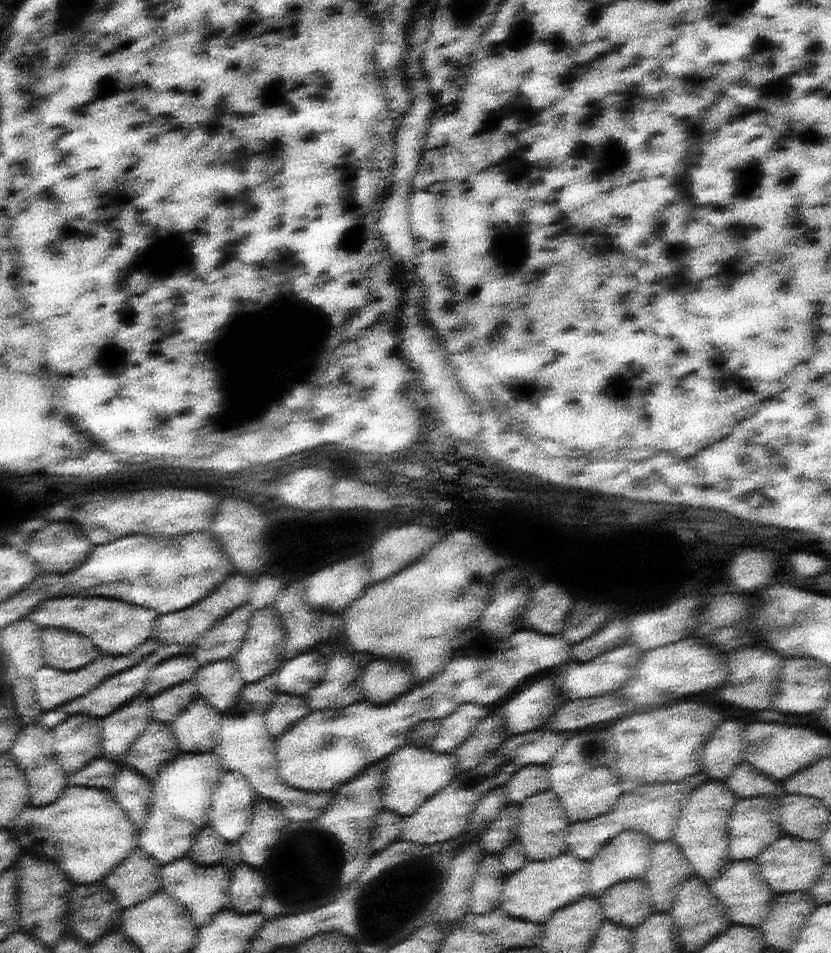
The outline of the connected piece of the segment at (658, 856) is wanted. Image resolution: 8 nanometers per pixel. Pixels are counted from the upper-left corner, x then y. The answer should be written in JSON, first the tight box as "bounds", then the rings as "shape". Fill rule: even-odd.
{"bounds":[645,840,692,912],"shape":[[[674,840],[659,841],[654,847],[654,864],[645,881],[652,893],[656,910],[671,912],[682,882],[692,874],[692,864]]]}

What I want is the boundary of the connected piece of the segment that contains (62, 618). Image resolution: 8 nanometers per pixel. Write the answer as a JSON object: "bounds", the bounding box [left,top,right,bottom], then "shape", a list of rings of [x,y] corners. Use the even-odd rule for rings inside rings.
{"bounds":[28,596,161,656],"shape":[[[110,596],[96,597],[60,597],[48,599],[38,606],[34,614],[28,619],[42,628],[62,628],[72,630],[89,636],[98,644],[104,653],[110,652],[112,656],[129,655],[142,646],[142,640],[150,640],[158,632],[158,619],[161,614],[152,608],[138,606],[134,603],[114,599]]]}

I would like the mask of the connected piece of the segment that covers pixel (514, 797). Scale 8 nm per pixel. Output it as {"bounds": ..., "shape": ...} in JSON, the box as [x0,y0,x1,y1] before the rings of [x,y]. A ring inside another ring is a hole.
{"bounds":[504,765,551,806],"shape":[[[528,765],[517,770],[504,786],[508,788],[508,802],[520,806],[534,794],[548,790],[551,785],[548,769],[548,765]]]}

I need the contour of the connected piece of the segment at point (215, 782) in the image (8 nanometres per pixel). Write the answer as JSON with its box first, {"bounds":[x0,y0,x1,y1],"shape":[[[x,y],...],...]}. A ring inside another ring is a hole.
{"bounds":[140,752,225,866],"shape":[[[184,752],[161,772],[161,778],[155,780],[154,804],[152,814],[145,829],[140,832],[142,850],[154,856],[163,866],[176,862],[182,858],[190,857],[194,846],[198,842],[198,834],[204,828],[214,828],[214,813],[218,804],[218,787],[224,781],[225,773],[222,759],[216,752],[186,753]]]}

